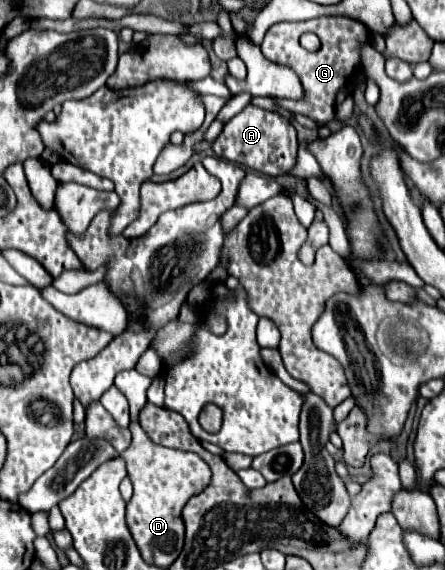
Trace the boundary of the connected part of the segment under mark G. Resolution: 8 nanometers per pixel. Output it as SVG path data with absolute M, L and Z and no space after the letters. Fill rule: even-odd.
M350 18L317 19L317 21L303 21L303 23L277 23L271 25L265 33L265 39L261 43L263 55L267 55L269 61L281 63L289 69L293 69L303 87L305 87L305 99L303 101L277 101L283 109L307 115L313 121L329 123L335 117L335 95L345 85L345 81L359 77L359 47L369 37L369 29L359 21ZM303 33L315 33L321 39L321 49L315 53L309 53L299 45L299 37Z

